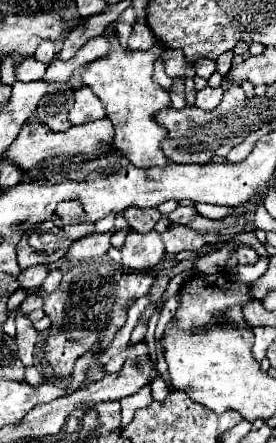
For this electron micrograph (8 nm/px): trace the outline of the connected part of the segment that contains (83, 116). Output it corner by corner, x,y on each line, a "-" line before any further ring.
88,86
74,90
74,100
76,102
68,114
70,124
86,124
92,120
106,118
104,106
100,104
100,100
96,100
96,94

